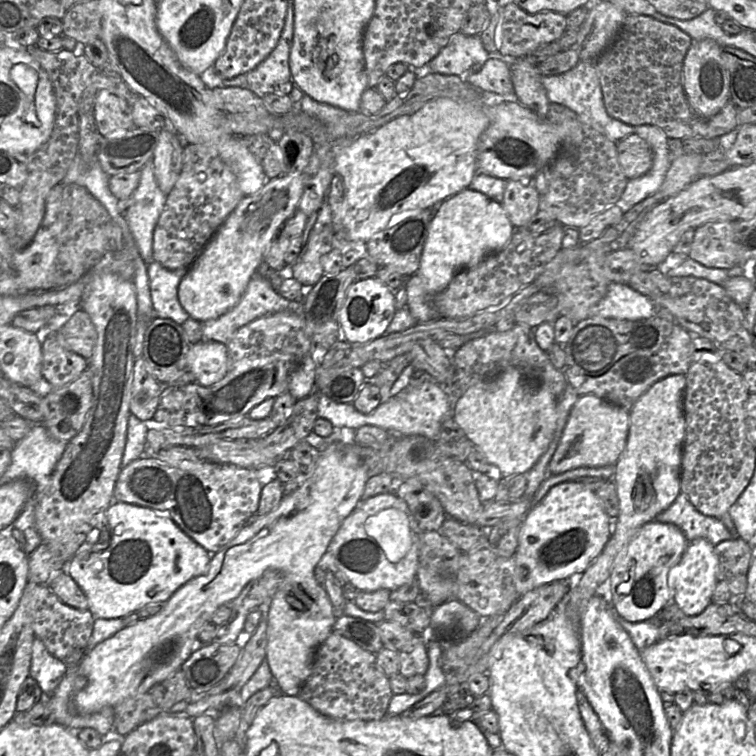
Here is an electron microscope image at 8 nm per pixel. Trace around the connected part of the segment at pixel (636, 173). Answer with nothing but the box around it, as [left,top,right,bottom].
[617,134,653,180]

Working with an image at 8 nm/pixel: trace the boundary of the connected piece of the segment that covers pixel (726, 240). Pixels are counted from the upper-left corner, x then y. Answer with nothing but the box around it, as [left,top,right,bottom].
[688,221,738,269]

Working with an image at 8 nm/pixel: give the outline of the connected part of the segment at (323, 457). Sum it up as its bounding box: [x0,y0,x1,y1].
[73,427,370,714]

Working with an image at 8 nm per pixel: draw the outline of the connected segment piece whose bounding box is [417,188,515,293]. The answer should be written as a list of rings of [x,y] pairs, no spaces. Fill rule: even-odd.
[[[466,188],[445,199],[433,216],[417,273],[429,292],[440,293],[457,273],[477,266],[488,255],[502,250],[514,231],[500,203]]]

